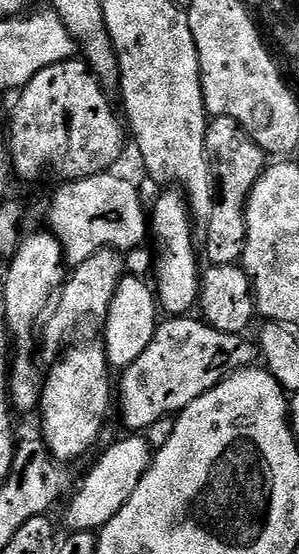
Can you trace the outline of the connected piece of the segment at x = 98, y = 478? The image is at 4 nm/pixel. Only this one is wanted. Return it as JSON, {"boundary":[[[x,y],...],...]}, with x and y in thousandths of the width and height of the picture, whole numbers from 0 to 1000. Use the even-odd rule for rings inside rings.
{"boundary":[[[425,783],[415,794],[371,801],[331,823],[331,832],[304,845],[304,854],[278,866],[264,883],[247,883],[224,917],[224,946],[237,960],[318,960],[338,957],[431,906],[445,884],[472,863],[505,847],[512,810],[465,783]]]}

